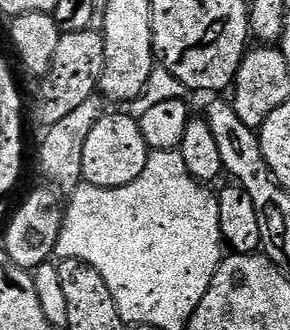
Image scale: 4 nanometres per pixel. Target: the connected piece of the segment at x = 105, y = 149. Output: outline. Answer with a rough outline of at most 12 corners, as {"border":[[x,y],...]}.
{"border":[[106,112],[83,143],[84,184],[127,187],[150,152],[140,120]]}

